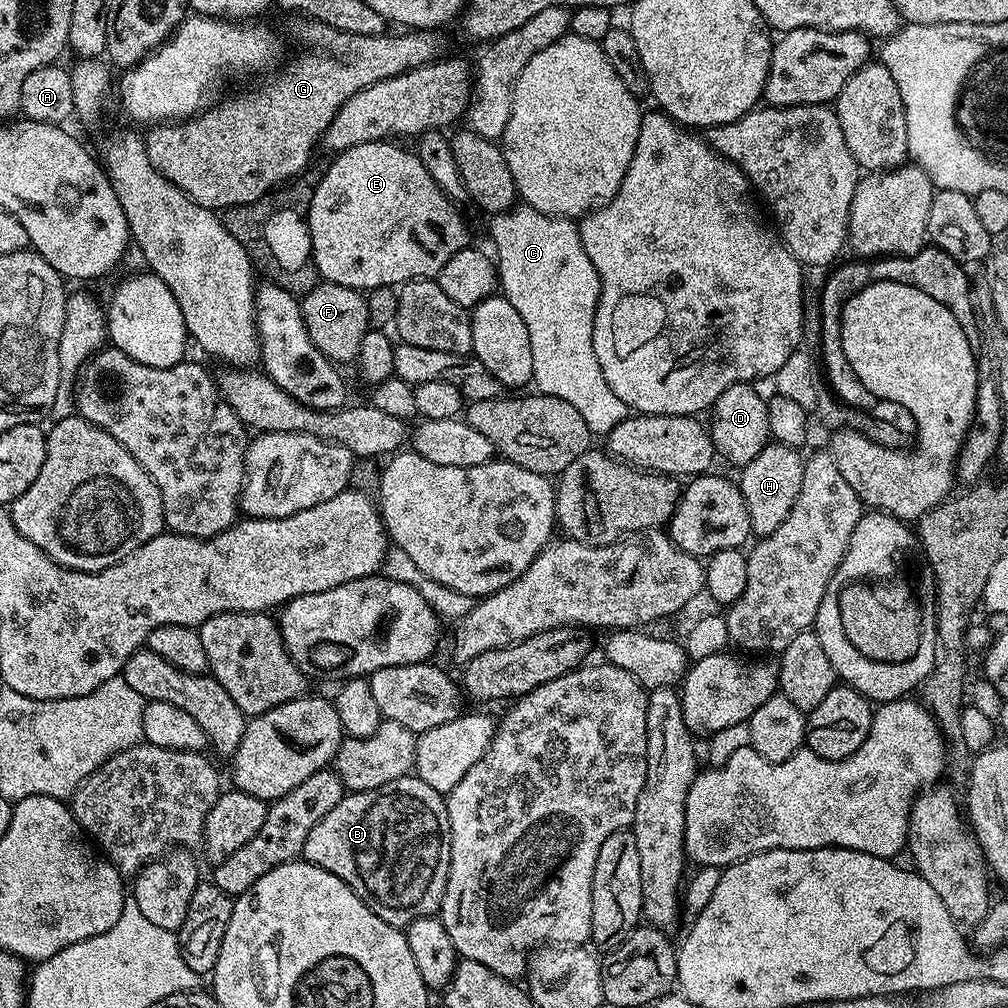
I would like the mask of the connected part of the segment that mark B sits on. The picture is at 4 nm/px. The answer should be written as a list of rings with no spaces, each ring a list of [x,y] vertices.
[[[409,774],[386,786],[365,792],[348,792],[314,830],[306,837],[302,853],[308,863],[342,878],[358,898],[382,922],[395,928],[407,929],[418,918],[436,916],[440,910],[446,878],[450,870],[450,822],[445,797],[438,790],[426,786],[419,776]]]

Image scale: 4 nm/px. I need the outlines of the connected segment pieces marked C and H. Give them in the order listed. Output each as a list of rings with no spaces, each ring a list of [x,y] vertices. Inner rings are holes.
[[[523,202],[517,203],[507,212],[495,213],[491,220],[492,244],[496,247],[494,256],[498,261],[498,284],[502,289],[502,295],[510,302],[510,306],[514,306],[514,310],[518,310],[519,316],[522,317],[522,322],[526,322],[526,330],[530,334],[530,354],[534,354],[532,378],[535,387],[540,387],[537,389],[545,396],[562,398],[562,402],[570,402],[570,406],[574,406],[574,410],[578,410],[578,414],[582,414],[582,418],[588,424],[589,432],[607,434],[610,430],[614,430],[614,426],[618,426],[618,422],[626,419],[630,410],[626,406],[626,402],[622,402],[622,398],[618,398],[618,394],[614,394],[614,390],[610,390],[606,378],[602,378],[602,366],[598,366],[598,358],[594,358],[594,338],[592,335],[594,334],[594,314],[600,297],[600,279],[598,278],[598,270],[594,270],[594,262],[590,262],[590,254],[586,254],[586,246],[582,246],[579,227],[571,219],[562,216],[547,216]]]
[[[770,442],[749,464],[739,469],[738,487],[746,502],[746,510],[750,514],[753,533],[757,537],[769,536],[786,522],[786,514],[794,506],[798,498],[798,490],[802,490],[802,474],[804,473],[803,455],[797,449]]]

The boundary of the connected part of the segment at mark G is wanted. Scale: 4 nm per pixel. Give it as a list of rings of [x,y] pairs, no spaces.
[[[304,18],[299,23],[296,36],[309,52],[294,57],[277,76],[269,75],[269,80],[257,92],[240,92],[229,100],[221,99],[215,106],[209,106],[189,119],[161,122],[147,129],[148,136],[145,135],[143,141],[154,170],[178,186],[178,190],[186,193],[194,203],[223,210],[239,204],[253,204],[269,195],[273,191],[271,188],[287,185],[301,175],[316,144],[318,148],[325,130],[330,122],[334,122],[334,114],[338,114],[341,106],[354,98],[358,90],[423,64],[435,64],[445,55],[445,33],[440,30],[404,30],[401,36],[363,36],[339,32],[317,20]]]

